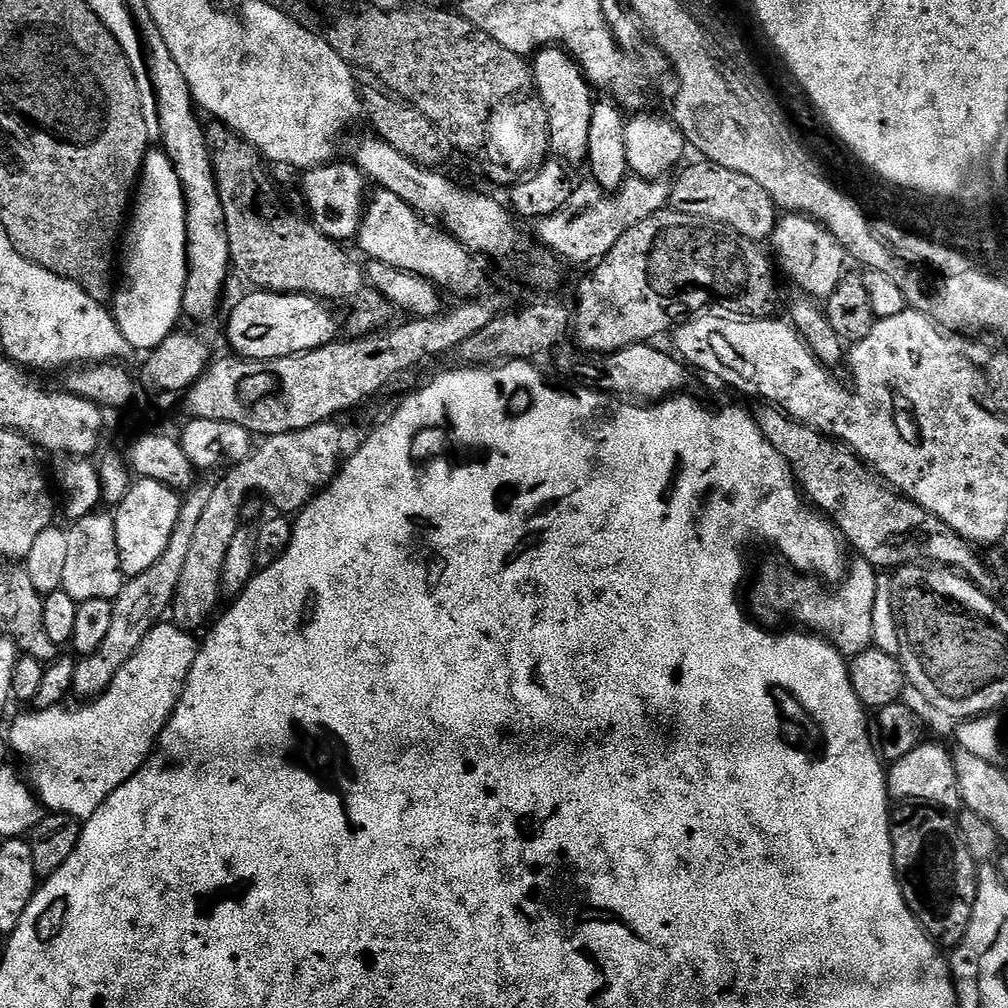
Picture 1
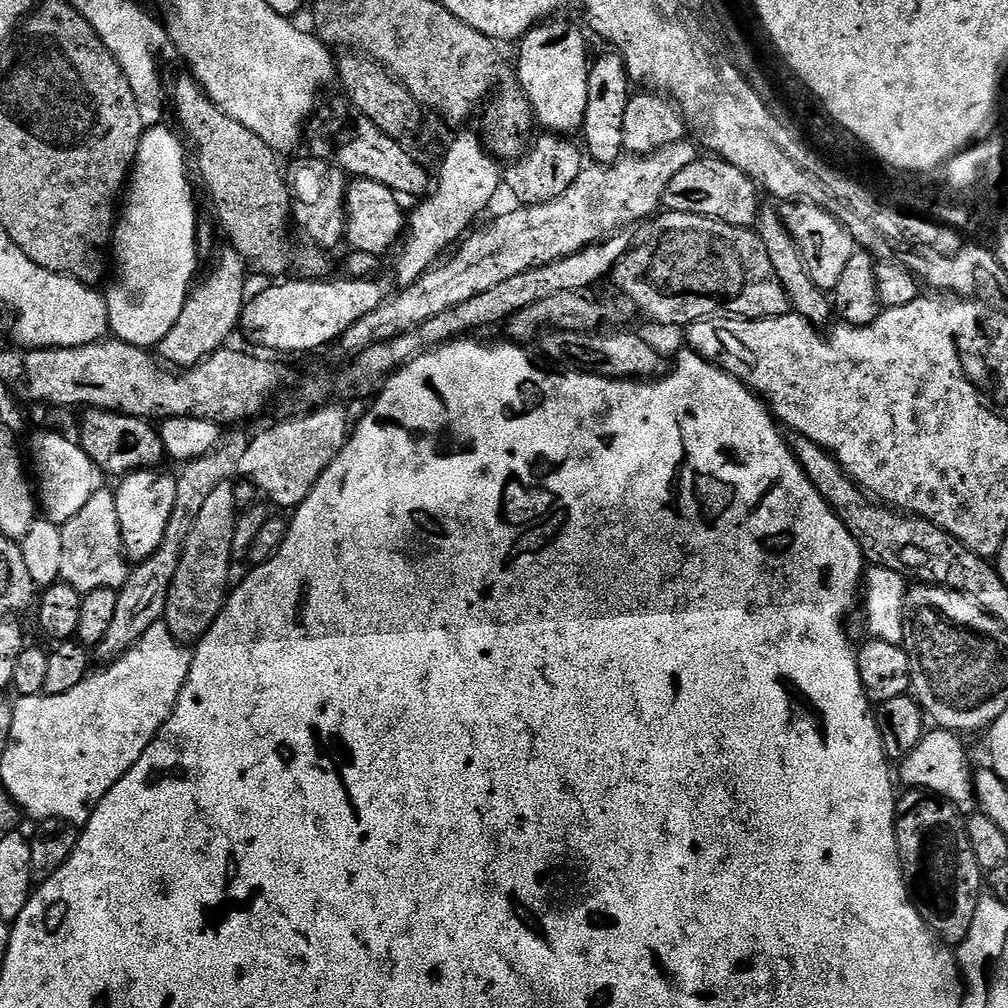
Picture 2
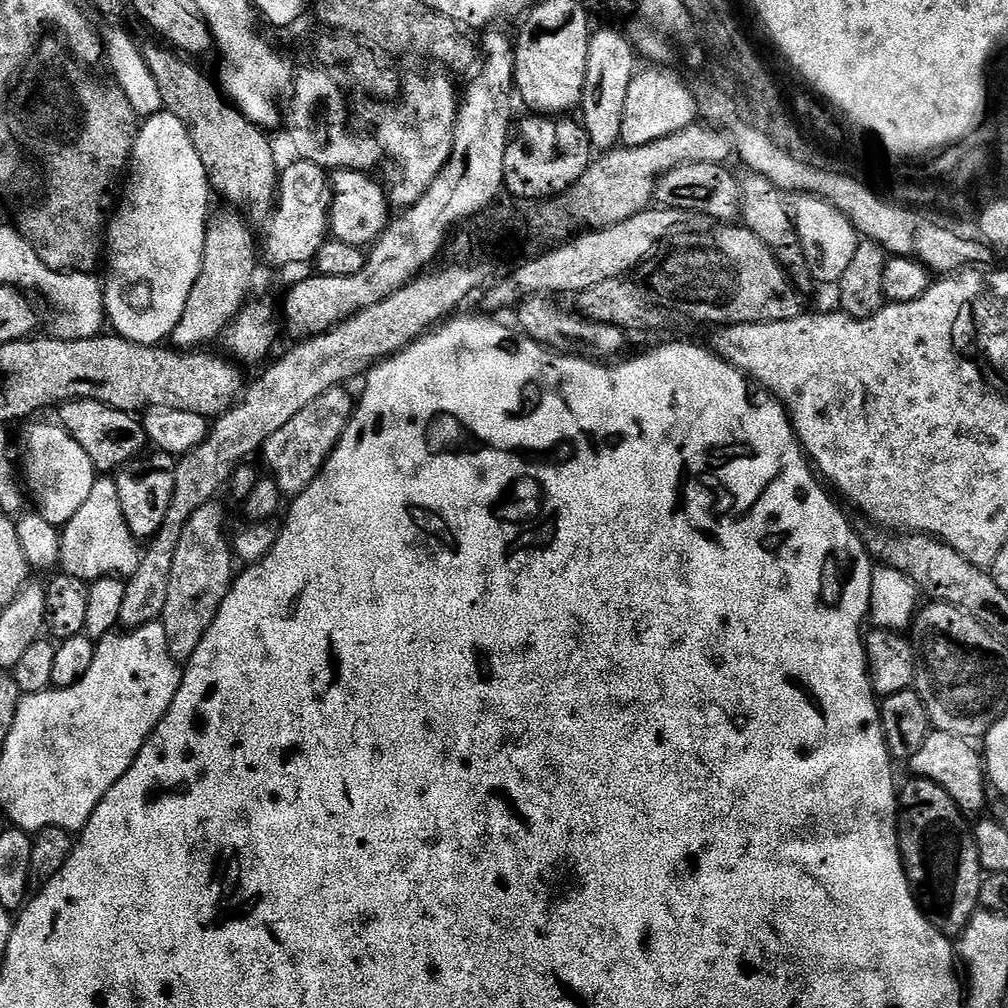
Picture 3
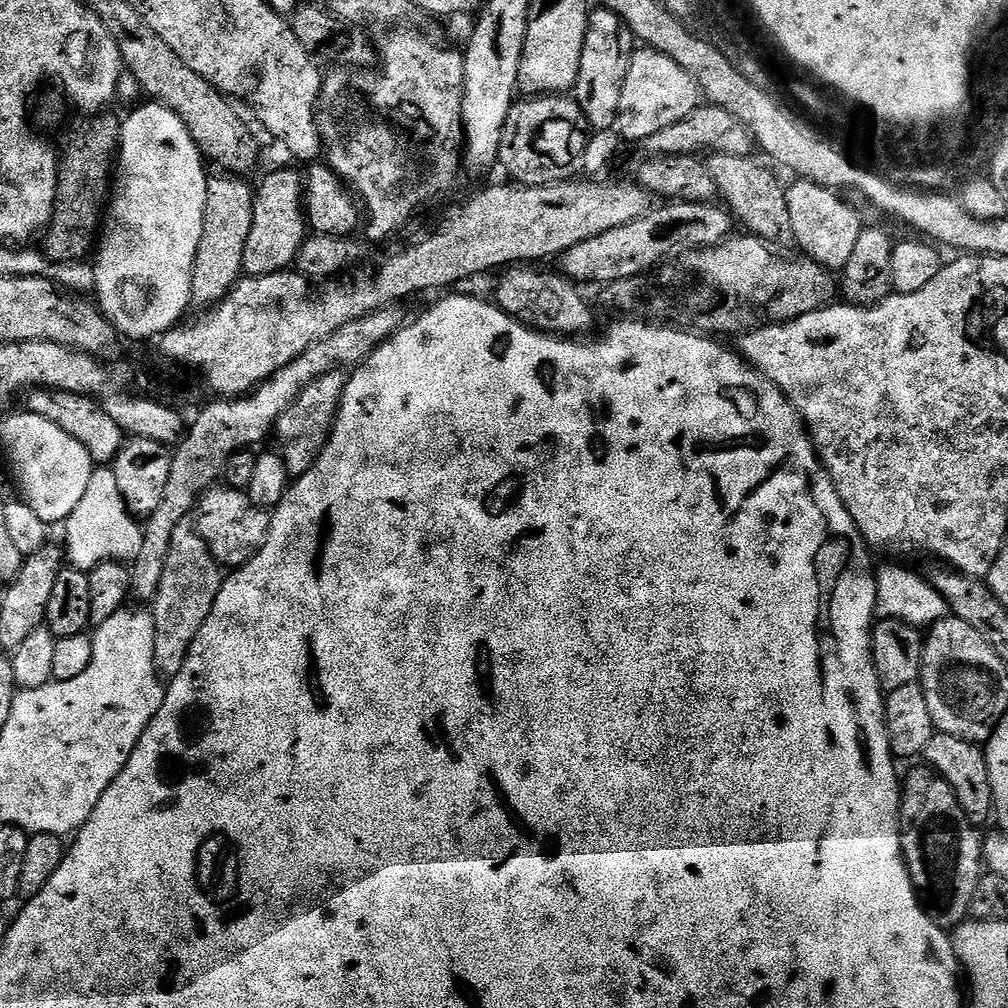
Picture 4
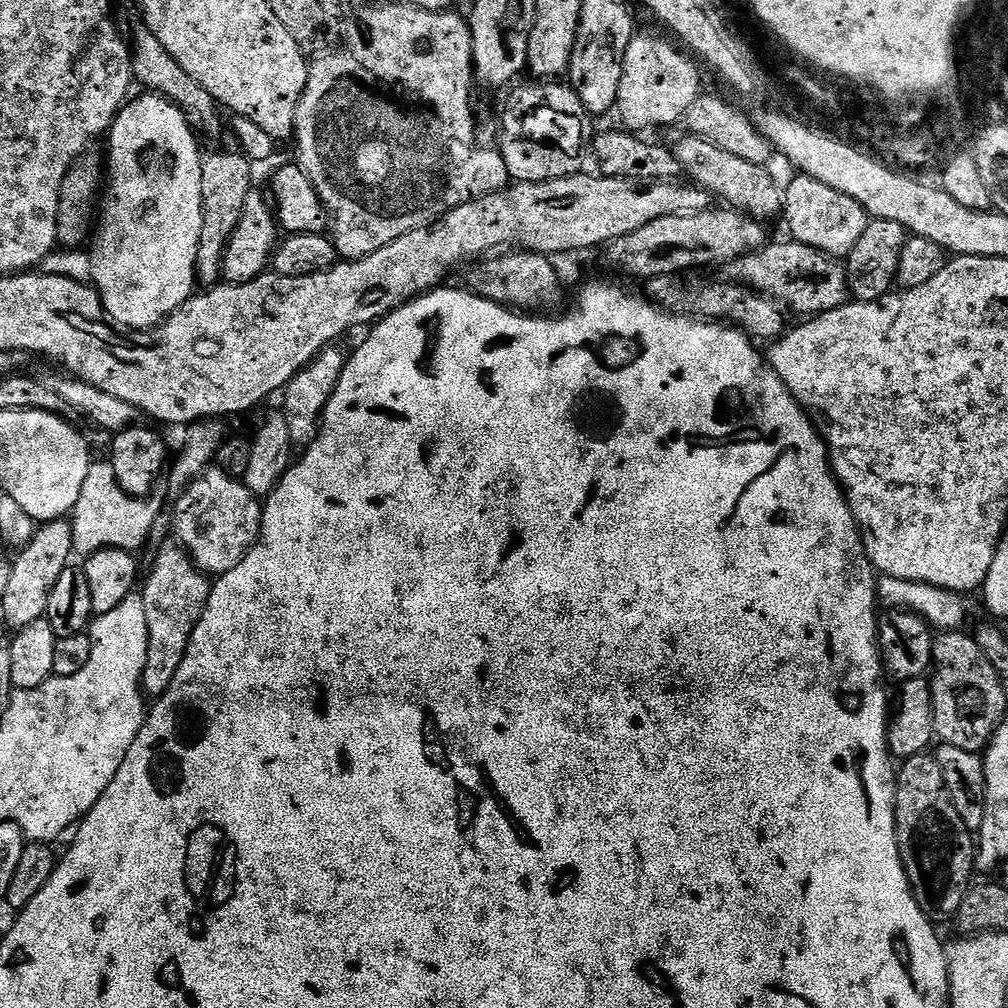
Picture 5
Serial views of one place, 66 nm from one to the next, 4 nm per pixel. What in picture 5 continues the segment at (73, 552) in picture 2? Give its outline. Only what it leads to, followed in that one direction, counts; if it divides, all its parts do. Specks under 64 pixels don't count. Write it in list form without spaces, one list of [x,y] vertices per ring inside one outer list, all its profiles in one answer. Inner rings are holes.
[[[89,463],[82,494],[70,513],[74,549],[77,553],[84,552],[83,554],[91,554],[103,548],[125,548],[128,552],[139,553],[159,516],[160,504],[156,498],[141,498],[129,494],[120,485],[111,463]]]

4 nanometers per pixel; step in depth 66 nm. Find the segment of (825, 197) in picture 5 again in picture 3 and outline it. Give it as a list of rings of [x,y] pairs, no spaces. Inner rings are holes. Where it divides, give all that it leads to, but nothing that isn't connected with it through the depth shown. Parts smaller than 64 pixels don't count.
[[[793,195],[790,200],[790,211],[813,281],[820,283],[821,280],[824,284],[839,285],[842,274],[846,274],[846,266],[850,266],[854,258],[854,250],[858,250],[862,239],[860,233],[852,225],[847,214],[817,196]]]

